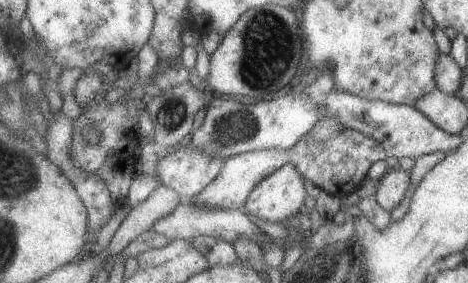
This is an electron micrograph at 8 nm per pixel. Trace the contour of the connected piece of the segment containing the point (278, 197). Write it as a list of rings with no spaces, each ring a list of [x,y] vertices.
[[[291,162],[278,169],[251,194],[248,213],[272,225],[299,215],[309,197],[305,178],[298,165]]]

